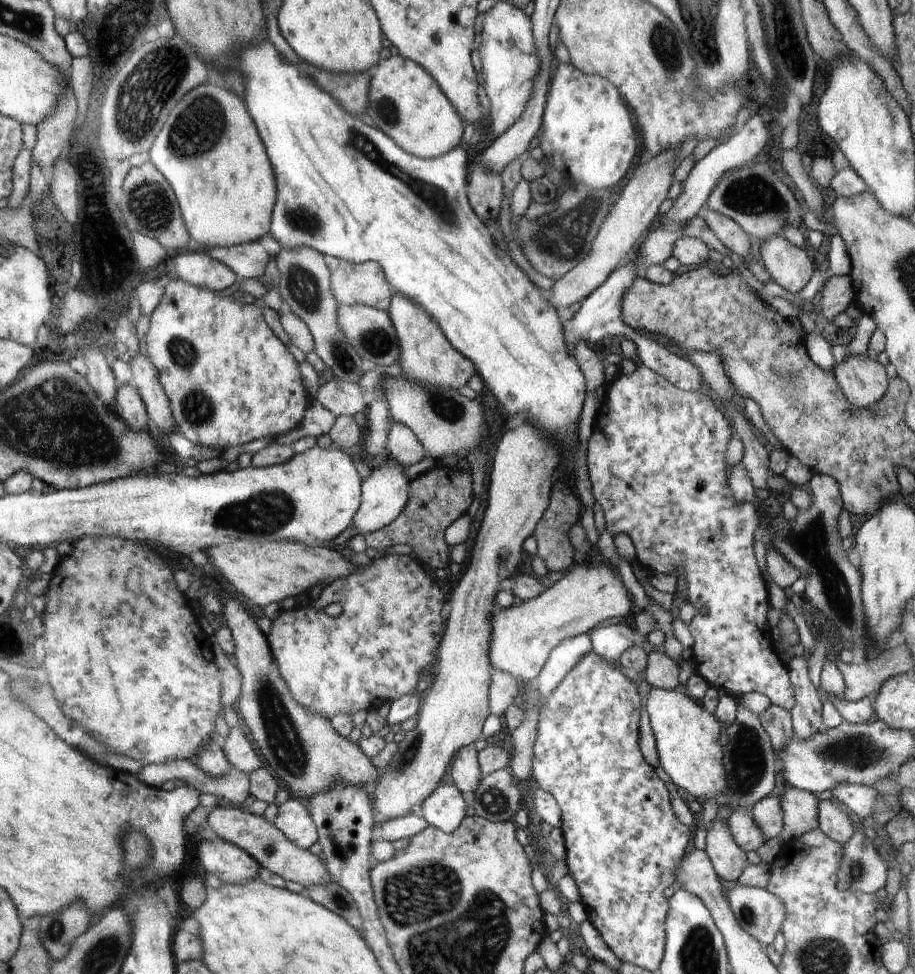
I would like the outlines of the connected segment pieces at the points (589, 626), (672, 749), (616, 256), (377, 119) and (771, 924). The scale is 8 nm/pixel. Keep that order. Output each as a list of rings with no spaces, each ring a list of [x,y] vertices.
[[[597,557],[586,560],[582,564],[575,564],[568,573],[557,581],[548,584],[547,590],[538,594],[532,600],[524,601],[521,605],[514,605],[503,612],[494,611],[491,616],[492,640],[489,655],[493,670],[510,673],[520,681],[535,682],[540,675],[550,652],[568,638],[587,634],[599,627],[600,622],[612,618],[628,618],[635,612],[633,596],[624,586],[617,570],[605,560]]]
[[[652,687],[645,711],[654,734],[660,767],[672,779],[678,789],[682,788],[703,804],[710,798],[722,801],[730,790],[730,782],[724,770],[720,735],[724,728],[707,712],[701,702],[690,697],[684,688],[665,690]]]
[[[681,146],[666,149],[660,154],[651,155],[647,162],[640,164],[634,172],[634,177],[625,184],[618,202],[605,216],[604,222],[591,244],[590,252],[572,270],[559,278],[550,289],[545,292],[545,298],[555,306],[577,306],[591,292],[594,292],[615,270],[616,266],[630,257],[639,239],[653,226],[653,220],[658,218],[662,202],[668,198],[670,185],[674,183],[674,159]]]
[[[399,54],[380,59],[366,72],[370,80],[365,112],[372,118],[374,126],[387,134],[402,150],[431,159],[458,147],[465,124],[427,70]]]
[[[732,882],[722,890],[740,927],[754,936],[763,948],[773,944],[784,922],[784,904],[768,890]]]

